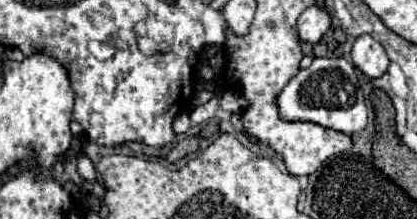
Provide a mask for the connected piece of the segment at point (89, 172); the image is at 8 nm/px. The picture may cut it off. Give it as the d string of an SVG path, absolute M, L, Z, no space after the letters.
M83 144L83 148L81 148L81 156L77 158L77 172L79 172L85 180L89 180L89 182L95 180L95 166L93 166L91 158L85 154L85 144Z

